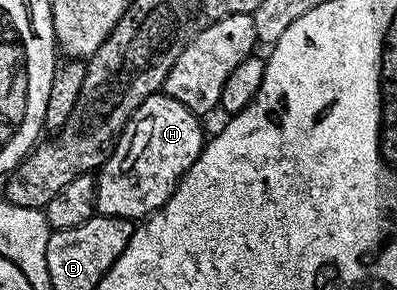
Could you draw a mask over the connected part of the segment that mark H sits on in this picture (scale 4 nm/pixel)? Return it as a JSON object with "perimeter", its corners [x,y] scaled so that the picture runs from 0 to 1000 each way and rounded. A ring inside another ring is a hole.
{"perimeter":[[[413,314],[360,341],[315,428],[275,545],[242,586],[242,731],[257,748],[363,755],[408,721],[516,503],[521,455],[506,417],[499,393],[461,369],[451,341],[431,341]]]}

